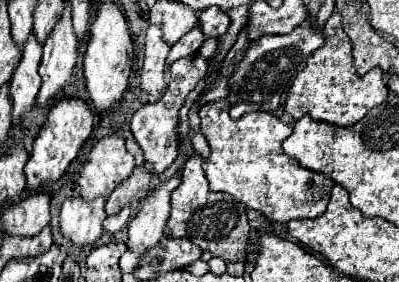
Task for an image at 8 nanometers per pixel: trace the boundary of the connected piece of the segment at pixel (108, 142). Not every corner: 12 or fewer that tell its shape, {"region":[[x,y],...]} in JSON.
{"region":[[122,137],[100,139],[82,167],[84,201],[108,197],[134,169]]}

